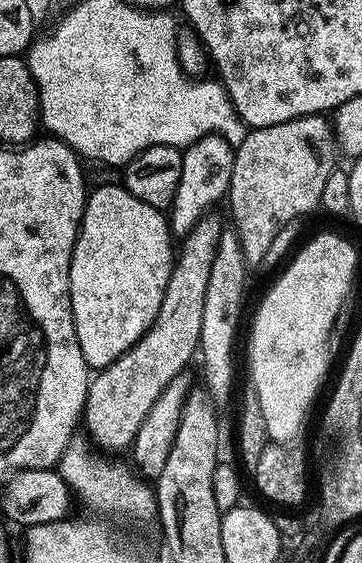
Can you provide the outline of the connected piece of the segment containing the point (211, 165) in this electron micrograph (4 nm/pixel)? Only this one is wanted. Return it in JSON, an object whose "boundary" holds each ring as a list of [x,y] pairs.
{"boundary":[[[213,131],[205,133],[182,153],[182,179],[178,185],[176,198],[170,206],[170,228],[173,234],[189,233],[216,200],[221,200],[232,174],[234,147],[221,134]]]}

